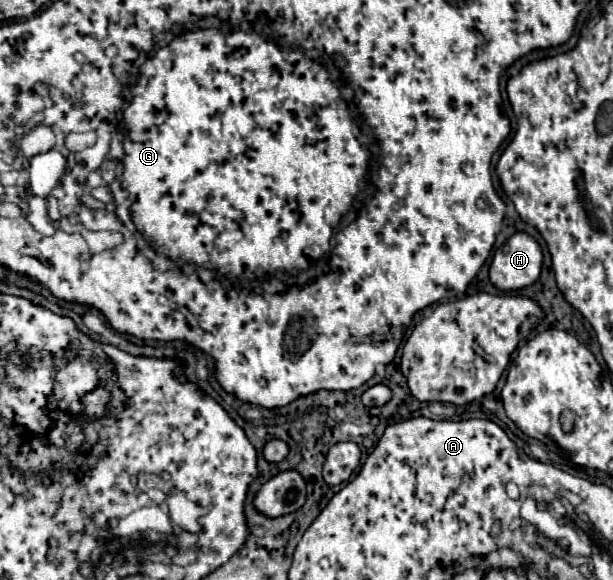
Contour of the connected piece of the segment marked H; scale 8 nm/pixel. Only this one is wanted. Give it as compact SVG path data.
M515 233L501 249L495 251L489 267L489 279L503 291L517 291L539 279L541 265L541 245L527 233Z

